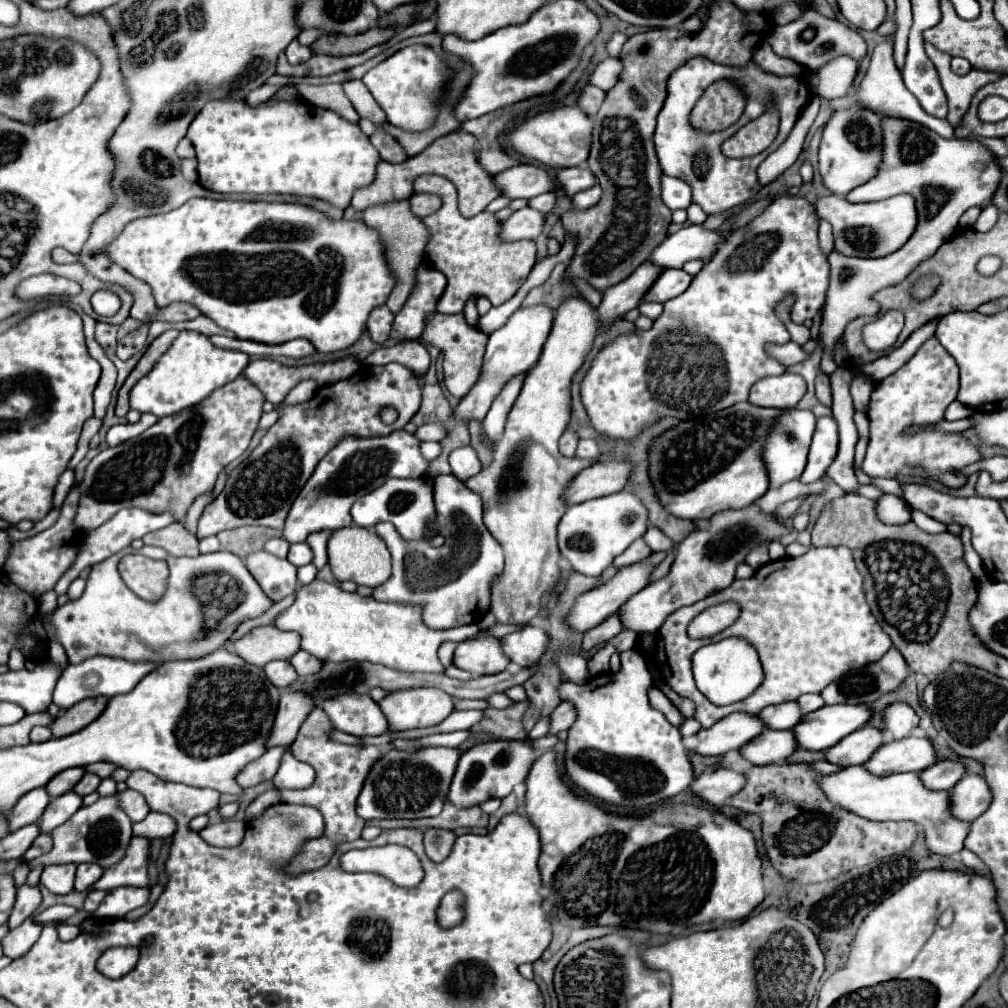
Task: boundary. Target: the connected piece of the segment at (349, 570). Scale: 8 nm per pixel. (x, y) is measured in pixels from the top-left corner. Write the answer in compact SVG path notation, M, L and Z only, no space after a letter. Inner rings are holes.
M358 525L332 533L328 541L328 565L338 581L354 581L366 587L378 587L390 577L390 553L386 543L382 543L372 529L362 529Z

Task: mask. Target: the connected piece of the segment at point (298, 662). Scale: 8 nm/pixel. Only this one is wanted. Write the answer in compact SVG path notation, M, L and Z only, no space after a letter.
M298 651L298 653L290 659L290 663L292 663L294 669L298 671L298 675L310 675L310 673L316 673L316 671L320 669L320 665L322 665L318 659L310 657L306 651Z

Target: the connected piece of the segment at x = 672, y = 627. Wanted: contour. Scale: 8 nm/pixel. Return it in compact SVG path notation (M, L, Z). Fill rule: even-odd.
M812 547L802 557L770 561L750 579L736 579L718 595L668 615L666 623L658 629L658 653L654 653L654 659L670 687L696 703L696 719L702 727L710 727L734 711L760 713L768 705L792 701L804 693L820 693L846 671L878 661L890 645L890 637L882 631L866 603L864 579L856 569L852 551L848 547ZM724 601L740 603L740 619L712 637L690 639L686 633L690 621L704 609ZM734 635L748 639L758 649L766 679L750 697L728 707L716 707L696 689L690 659L696 649Z

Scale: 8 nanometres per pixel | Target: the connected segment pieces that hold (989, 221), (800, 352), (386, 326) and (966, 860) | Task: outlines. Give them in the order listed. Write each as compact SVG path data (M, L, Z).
M988 205L988 207L982 209L982 213L980 213L974 229L976 231L990 231L996 221L998 221L998 209L994 205Z
M792 341L786 343L786 345L770 345L770 347L768 347L768 353L770 353L772 357L776 357L778 361L782 361L786 367L796 365L796 363L802 363L802 361L810 359L810 355L812 355L812 353L804 351L800 345L792 343Z
M386 305L376 307L376 309L370 313L370 319L368 319L368 333L370 333L372 341L382 345L382 343L390 337L392 323L394 323L394 315L390 313L390 309L388 309Z
M962 849L962 851L960 851L960 857L962 857L962 863L964 863L966 867L976 869L976 871L980 871L980 873L988 873L988 871L986 871L986 867L980 863L980 859L978 859L978 857L976 857L972 851Z

